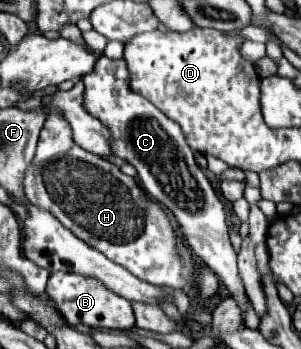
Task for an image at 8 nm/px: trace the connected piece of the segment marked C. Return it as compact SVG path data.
M107 56L97 58L97 68L89 72L89 76L83 76L83 82L85 108L91 116L99 118L111 130L115 156L125 158L129 164L133 164L139 172L137 176L143 190L157 202L163 202L175 214L193 254L197 254L219 276L229 294L237 300L243 316L241 328L245 328L249 298L237 270L237 254L229 242L225 210L211 182L197 166L179 124L161 114L161 110L153 106L147 98L131 90L125 60L111 60Z

